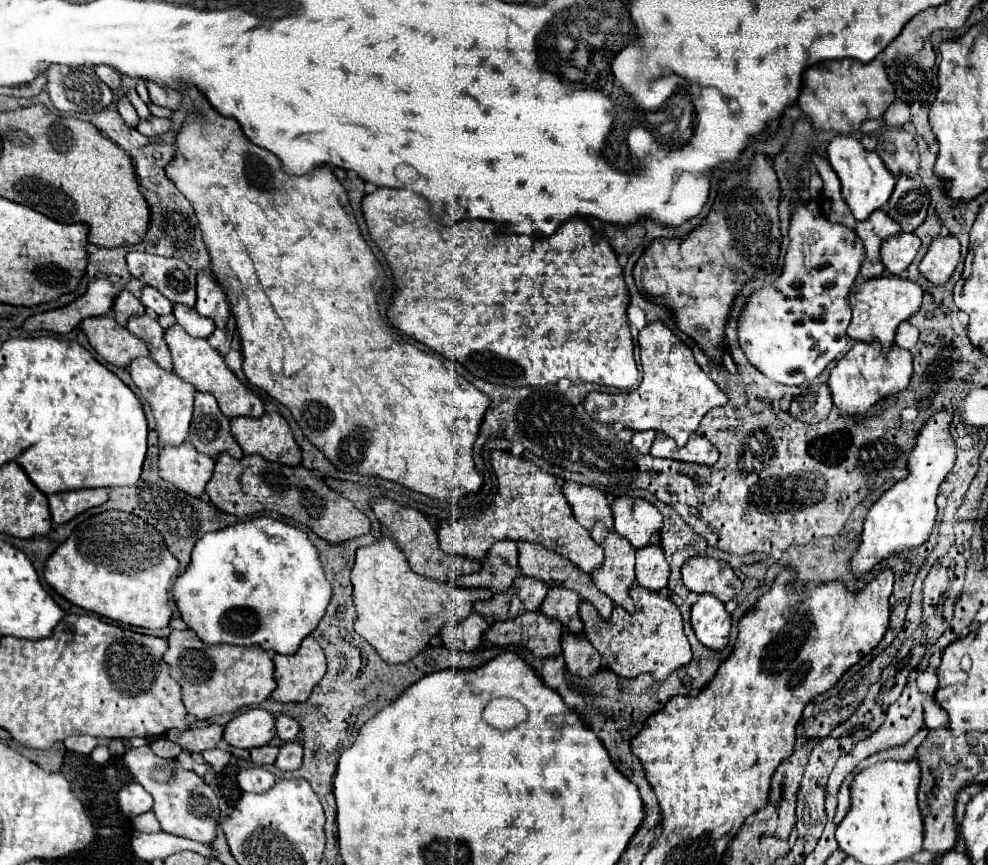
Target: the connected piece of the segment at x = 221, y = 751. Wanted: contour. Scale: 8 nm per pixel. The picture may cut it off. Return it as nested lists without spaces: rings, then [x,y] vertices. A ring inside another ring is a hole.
[[[226,747],[208,749],[208,751],[204,751],[202,755],[204,755],[206,763],[210,763],[210,765],[214,767],[214,771],[220,771],[220,769],[224,769],[224,767],[230,763],[230,759],[232,759],[232,753],[230,753]]]

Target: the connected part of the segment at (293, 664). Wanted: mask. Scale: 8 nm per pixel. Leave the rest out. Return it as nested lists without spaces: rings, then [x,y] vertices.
[[[308,635],[294,655],[274,655],[276,689],[272,697],[282,703],[306,701],[326,673],[326,657],[318,641]]]

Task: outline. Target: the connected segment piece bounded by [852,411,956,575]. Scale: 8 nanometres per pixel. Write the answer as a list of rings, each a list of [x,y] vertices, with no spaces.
[[[936,411],[924,423],[922,431],[918,431],[916,445],[912,447],[910,457],[908,457],[906,479],[900,479],[894,487],[882,493],[882,497],[870,507],[866,515],[862,545],[854,553],[854,559],[852,559],[854,575],[864,575],[876,563],[880,563],[886,555],[916,549],[928,539],[936,521],[938,487],[956,461],[956,443],[950,435],[950,423],[952,423],[950,413]]]

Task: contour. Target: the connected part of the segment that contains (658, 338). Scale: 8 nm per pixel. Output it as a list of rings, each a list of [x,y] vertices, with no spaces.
[[[652,321],[648,323],[640,333],[638,333],[638,343],[640,343],[640,359],[642,359],[642,367],[644,367],[644,381],[634,389],[628,391],[626,397],[610,397],[608,393],[600,393],[600,391],[592,391],[586,397],[584,409],[586,413],[600,421],[600,423],[622,423],[626,429],[632,431],[658,431],[664,433],[672,439],[676,439],[678,447],[684,447],[688,437],[698,429],[698,423],[702,421],[702,417],[714,409],[714,407],[722,407],[728,403],[726,393],[722,393],[722,389],[718,389],[718,385],[698,367],[698,363],[694,363],[694,355],[690,351],[690,347],[686,347],[662,321]]]

